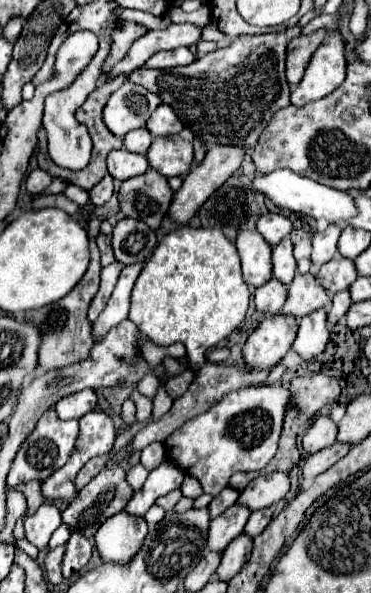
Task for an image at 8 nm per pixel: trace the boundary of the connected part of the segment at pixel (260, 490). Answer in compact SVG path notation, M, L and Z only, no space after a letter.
M285 473L259 475L245 487L237 503L245 505L251 511L259 511L273 503L279 503L287 495L287 491L289 491L289 477Z

